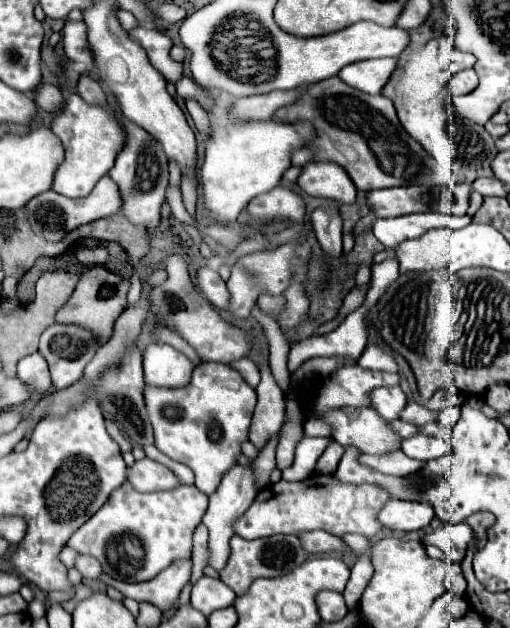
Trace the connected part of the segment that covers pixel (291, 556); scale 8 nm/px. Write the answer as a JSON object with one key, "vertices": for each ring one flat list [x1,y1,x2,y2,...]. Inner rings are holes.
{"vertices":[[234,535,232,541,232,555,228,559,228,565,220,571,220,579,240,597,246,595,248,587,258,577,280,577,288,571,294,571,308,559,308,551,302,547,300,537,296,535,272,535,264,539,242,539,240,535]]}

